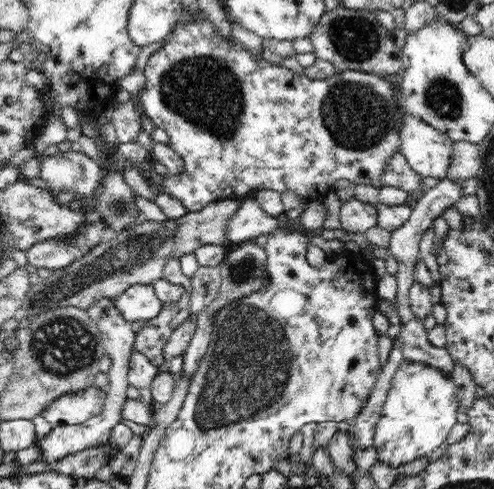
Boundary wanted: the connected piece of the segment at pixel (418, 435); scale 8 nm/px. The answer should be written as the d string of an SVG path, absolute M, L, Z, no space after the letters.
M405 360L394 374L374 434L379 460L398 466L434 452L456 424L460 408L452 376L423 362Z

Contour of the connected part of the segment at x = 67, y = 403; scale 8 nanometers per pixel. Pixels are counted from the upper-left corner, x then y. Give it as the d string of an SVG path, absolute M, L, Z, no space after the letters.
M91 387L87 390L61 396L54 400L42 416L54 427L79 424L90 421L98 416L104 408L106 389Z

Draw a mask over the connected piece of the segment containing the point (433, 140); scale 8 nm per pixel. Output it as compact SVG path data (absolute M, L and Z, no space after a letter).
M406 112L400 130L401 154L423 177L448 179L453 141L445 132L428 126L422 119Z

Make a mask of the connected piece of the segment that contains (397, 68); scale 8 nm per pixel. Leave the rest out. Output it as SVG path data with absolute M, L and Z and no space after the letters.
M341 4L332 10L325 10L318 19L317 25L310 34L305 36L312 45L312 54L318 60L330 62L337 71L355 70L360 72L374 73L378 76L396 74L402 70L402 50L396 46L392 37L386 33L374 11L352 10Z

